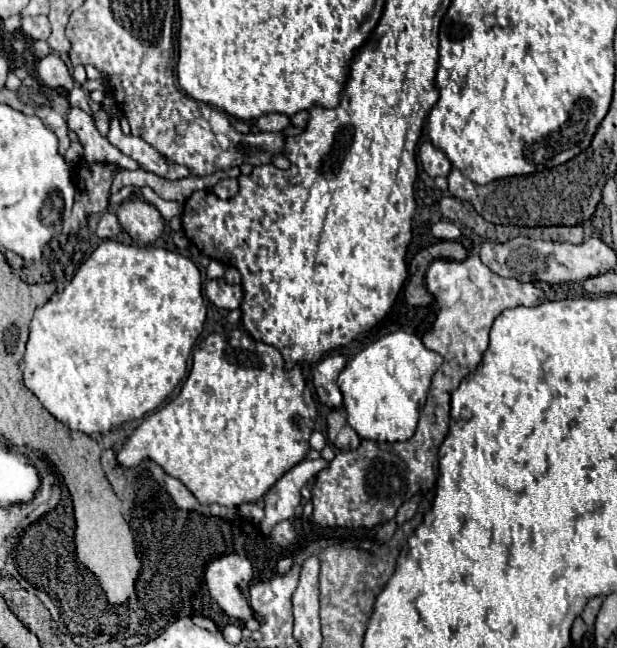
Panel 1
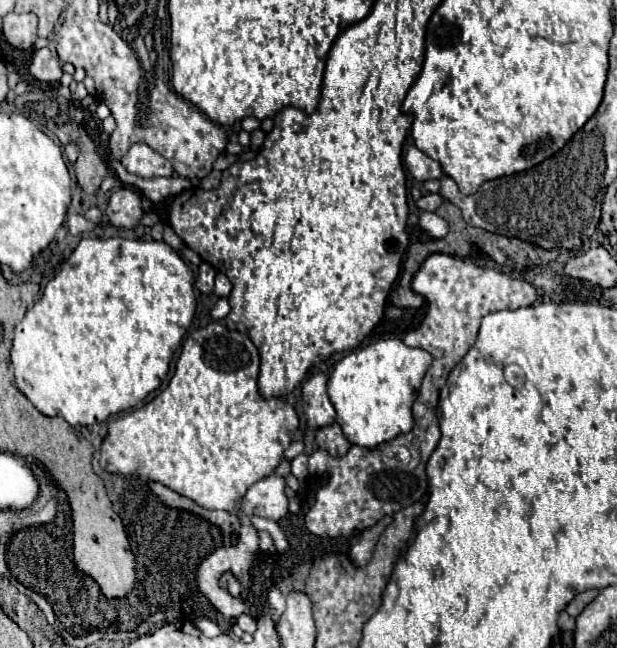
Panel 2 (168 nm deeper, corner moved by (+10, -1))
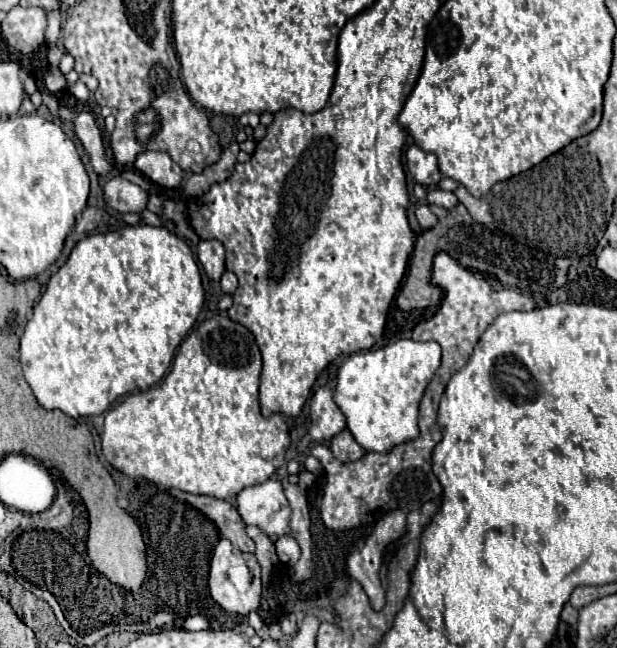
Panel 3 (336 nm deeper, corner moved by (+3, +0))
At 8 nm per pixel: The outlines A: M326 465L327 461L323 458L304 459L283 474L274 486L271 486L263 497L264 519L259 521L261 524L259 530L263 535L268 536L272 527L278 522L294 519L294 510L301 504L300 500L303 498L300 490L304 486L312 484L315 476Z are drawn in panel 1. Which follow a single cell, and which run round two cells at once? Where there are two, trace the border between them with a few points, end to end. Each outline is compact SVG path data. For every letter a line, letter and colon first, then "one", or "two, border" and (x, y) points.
A: one

